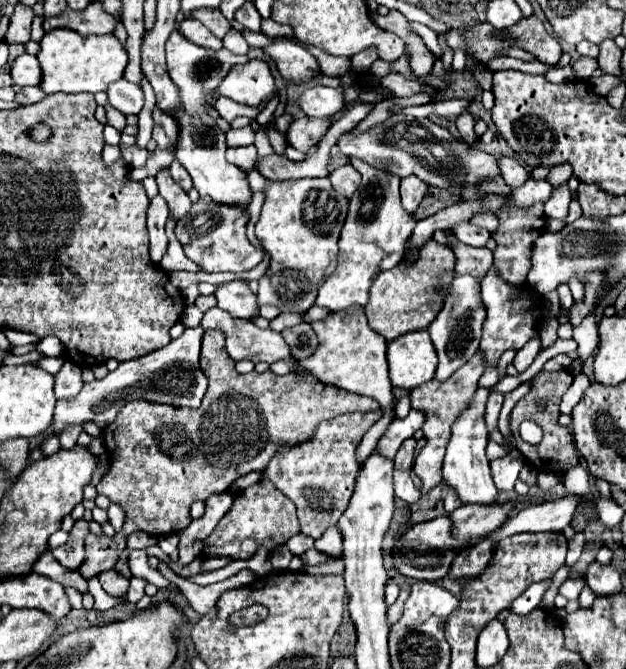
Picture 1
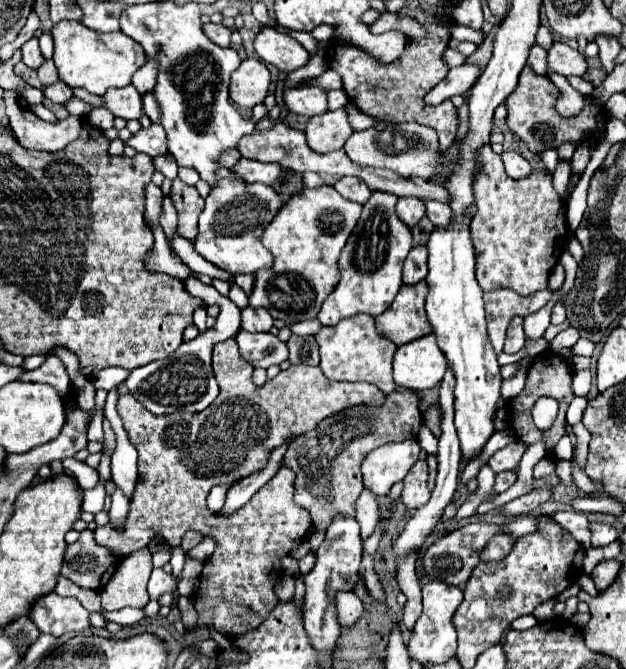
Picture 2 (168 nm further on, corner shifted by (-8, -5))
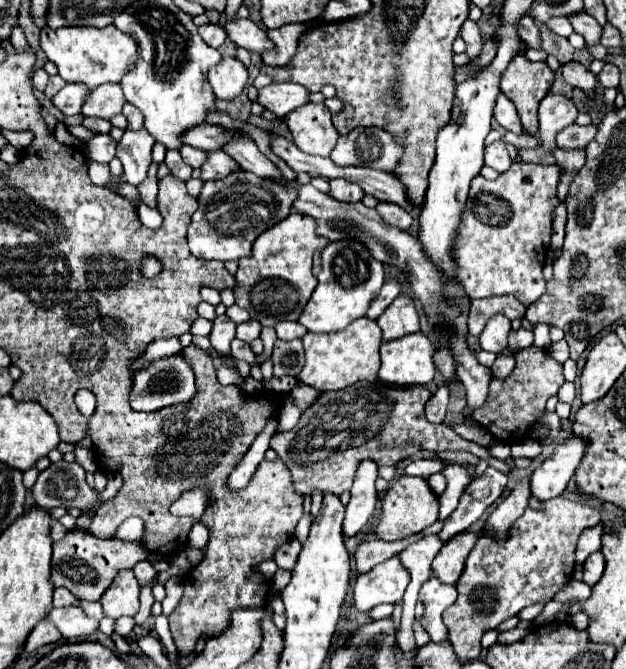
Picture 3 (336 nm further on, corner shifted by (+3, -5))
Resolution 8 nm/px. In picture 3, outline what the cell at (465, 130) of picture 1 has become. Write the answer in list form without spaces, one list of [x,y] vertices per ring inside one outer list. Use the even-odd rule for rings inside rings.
[[[514,162],[512,168],[500,174],[496,180],[486,180],[484,176],[476,176],[472,180],[464,218],[460,222],[460,230],[454,246],[456,262],[460,262],[460,278],[464,278],[464,286],[470,298],[512,294],[528,306],[544,294],[546,282],[542,278],[542,268],[548,260],[552,216],[554,216],[554,208],[558,206],[558,198],[556,198],[558,174],[560,168],[556,164]]]

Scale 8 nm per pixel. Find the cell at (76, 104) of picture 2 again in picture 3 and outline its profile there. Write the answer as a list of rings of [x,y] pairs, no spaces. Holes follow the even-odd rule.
[[[102,84],[90,90],[86,102],[82,104],[82,116],[98,116],[98,118],[112,118],[122,112],[124,94],[120,84]]]

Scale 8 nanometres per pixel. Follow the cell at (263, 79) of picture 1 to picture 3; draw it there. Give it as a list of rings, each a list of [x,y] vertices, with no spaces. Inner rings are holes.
[[[222,58],[222,62],[208,72],[208,82],[216,98],[234,100],[248,82],[248,68],[238,58]]]

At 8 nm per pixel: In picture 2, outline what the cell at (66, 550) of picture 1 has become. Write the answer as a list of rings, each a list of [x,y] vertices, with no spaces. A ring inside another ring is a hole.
[[[83,530],[75,544],[67,546],[61,576],[87,590],[101,590],[113,576],[119,558],[113,558],[105,546],[99,546],[91,530]]]

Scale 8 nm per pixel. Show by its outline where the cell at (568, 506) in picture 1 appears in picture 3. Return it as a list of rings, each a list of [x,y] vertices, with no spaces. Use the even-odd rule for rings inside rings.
[[[460,532],[454,538],[446,540],[440,552],[436,554],[436,558],[432,560],[434,576],[444,584],[454,584],[460,578],[464,570],[464,562],[470,550],[474,548],[476,540],[478,536],[474,532]]]

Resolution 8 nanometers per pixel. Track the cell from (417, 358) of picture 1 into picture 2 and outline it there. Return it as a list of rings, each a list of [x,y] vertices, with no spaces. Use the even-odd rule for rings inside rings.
[[[427,334],[397,348],[393,356],[393,380],[409,390],[435,388],[447,370],[445,354],[435,342],[435,334]]]

